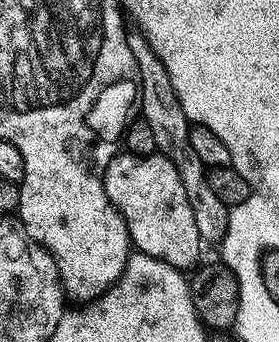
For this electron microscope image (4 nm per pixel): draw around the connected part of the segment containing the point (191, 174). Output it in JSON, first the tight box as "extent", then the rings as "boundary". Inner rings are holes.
{"extent":[127,32,229,243],"boundary":[[[128,32],[127,42],[129,51],[133,51],[133,63],[137,74],[137,105],[138,108],[143,108],[142,120],[147,121],[150,130],[153,131],[156,150],[168,157],[173,167],[177,167],[177,175],[181,175],[181,184],[185,187],[185,196],[189,198],[189,207],[193,207],[193,219],[197,223],[200,242],[218,243],[222,241],[227,230],[229,206],[221,203],[221,199],[217,199],[217,194],[213,192],[213,187],[209,187],[209,170],[201,163],[197,151],[193,151],[193,143],[189,143],[193,126],[177,99],[177,91],[173,91],[169,71],[165,71],[165,63],[157,59],[153,47],[149,47],[142,33]]]}

